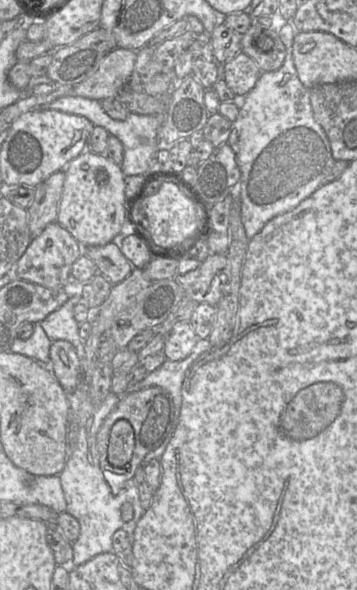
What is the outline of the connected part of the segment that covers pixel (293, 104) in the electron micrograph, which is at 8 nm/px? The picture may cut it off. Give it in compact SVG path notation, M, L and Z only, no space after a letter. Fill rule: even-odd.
M288 20L279 32L286 48L286 57L281 68L262 72L254 88L247 95L236 95L233 101L224 102L235 103L240 108L240 114L232 124L227 143L236 154L236 162L241 172L241 218L248 240L258 234L270 220L293 210L325 184L325 179L335 162L328 137L314 117L310 89L302 84L295 68L292 49L297 33L300 32L294 30L292 20Z

